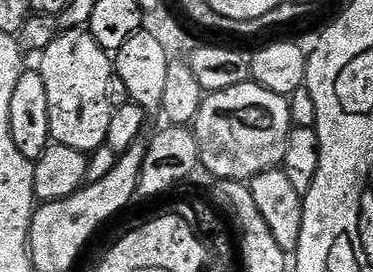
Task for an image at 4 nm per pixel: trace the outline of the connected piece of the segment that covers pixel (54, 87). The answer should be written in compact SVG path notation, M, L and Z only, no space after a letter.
M85 28L68 29L59 32L58 36L48 43L48 47L40 53L42 62L36 65L36 70L44 79L44 95L48 99L48 123L50 124L50 139L55 145L73 147L84 154L92 154L106 143L108 123L112 112L108 101L108 87L115 80L115 66L107 50L96 43L94 36Z

